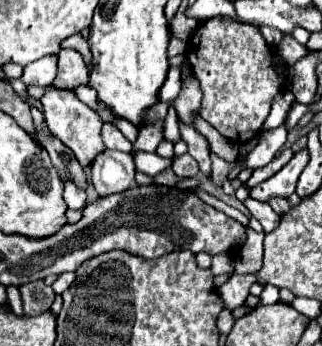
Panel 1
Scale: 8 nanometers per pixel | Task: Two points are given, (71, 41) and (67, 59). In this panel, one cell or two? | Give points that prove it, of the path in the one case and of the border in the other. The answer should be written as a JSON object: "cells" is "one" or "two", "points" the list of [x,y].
{"cells":"two","points":[[61,49],[77,50],[82,55],[82,58],[85,60],[86,66],[89,69]]}

